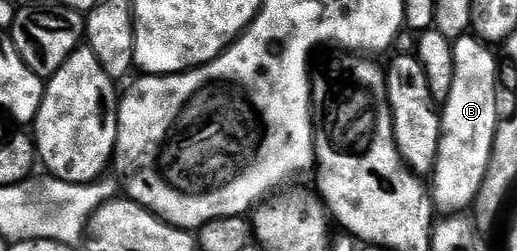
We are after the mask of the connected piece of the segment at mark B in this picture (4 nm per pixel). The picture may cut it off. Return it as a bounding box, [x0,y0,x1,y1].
[429,36,501,216]

